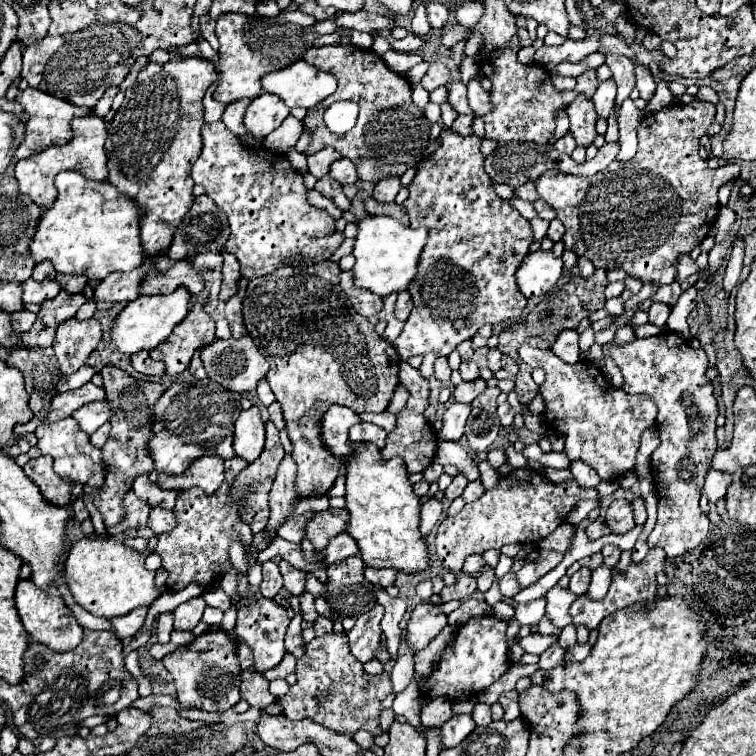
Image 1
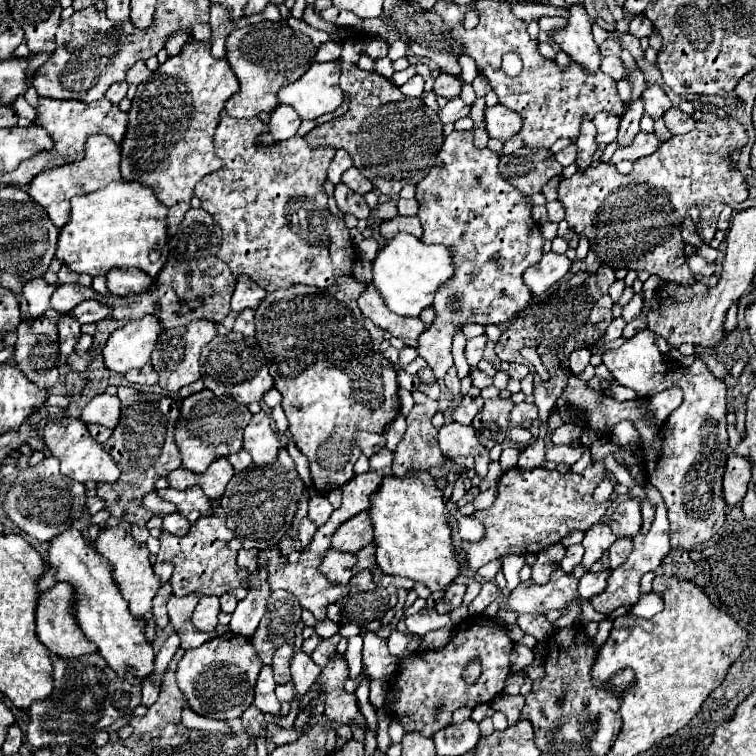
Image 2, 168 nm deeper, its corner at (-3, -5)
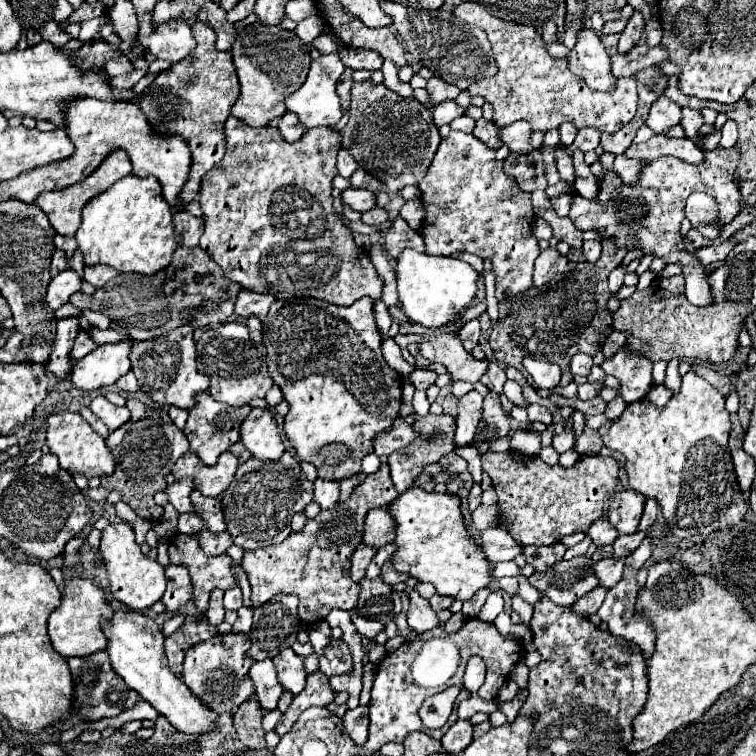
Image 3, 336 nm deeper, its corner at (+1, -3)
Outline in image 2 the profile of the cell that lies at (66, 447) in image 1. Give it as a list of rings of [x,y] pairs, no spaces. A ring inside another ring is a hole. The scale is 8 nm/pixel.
[[[59,418],[59,420],[47,420],[45,424],[45,444],[51,450],[55,458],[61,462],[61,474],[75,480],[75,482],[117,482],[119,468],[115,466],[113,458],[105,448],[89,434],[87,424],[79,418]]]

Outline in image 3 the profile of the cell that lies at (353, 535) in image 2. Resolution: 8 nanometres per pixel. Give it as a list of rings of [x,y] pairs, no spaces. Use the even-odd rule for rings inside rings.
[[[373,508],[367,512],[361,542],[371,548],[381,548],[393,542],[393,520],[389,520],[389,512],[385,512],[385,508]]]

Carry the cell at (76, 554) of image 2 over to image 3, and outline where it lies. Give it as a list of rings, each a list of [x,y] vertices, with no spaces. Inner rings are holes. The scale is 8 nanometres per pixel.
[[[123,604],[113,606],[111,620],[101,620],[101,630],[107,638],[107,654],[111,658],[113,670],[133,688],[143,700],[147,700],[159,714],[163,714],[177,730],[185,734],[203,734],[215,728],[217,714],[205,708],[185,686],[181,678],[177,678],[165,658],[165,638],[161,634],[161,626],[155,624],[153,618],[141,612],[133,612]]]

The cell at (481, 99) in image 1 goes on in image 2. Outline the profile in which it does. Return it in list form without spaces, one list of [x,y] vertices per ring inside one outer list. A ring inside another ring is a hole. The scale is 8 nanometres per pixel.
[[[501,104],[485,110],[485,122],[489,136],[501,142],[507,142],[511,136],[517,134],[517,130],[521,130],[521,116]]]

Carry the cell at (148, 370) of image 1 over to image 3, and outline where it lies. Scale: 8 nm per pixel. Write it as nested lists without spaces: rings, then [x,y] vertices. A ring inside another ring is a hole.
[[[127,372],[127,374],[119,380],[119,386],[117,386],[117,388],[123,390],[123,392],[135,392],[135,390],[139,390],[139,382],[137,382],[137,378],[135,378],[133,372]]]

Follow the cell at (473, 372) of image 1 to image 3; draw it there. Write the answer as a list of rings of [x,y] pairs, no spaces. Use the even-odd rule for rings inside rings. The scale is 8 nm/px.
[[[495,362],[489,364],[487,372],[485,372],[483,378],[481,378],[481,382],[483,382],[489,390],[493,390],[493,392],[497,392],[497,394],[501,394],[501,388],[503,388],[505,380],[507,380],[505,370],[503,370],[499,364],[495,364]]]

